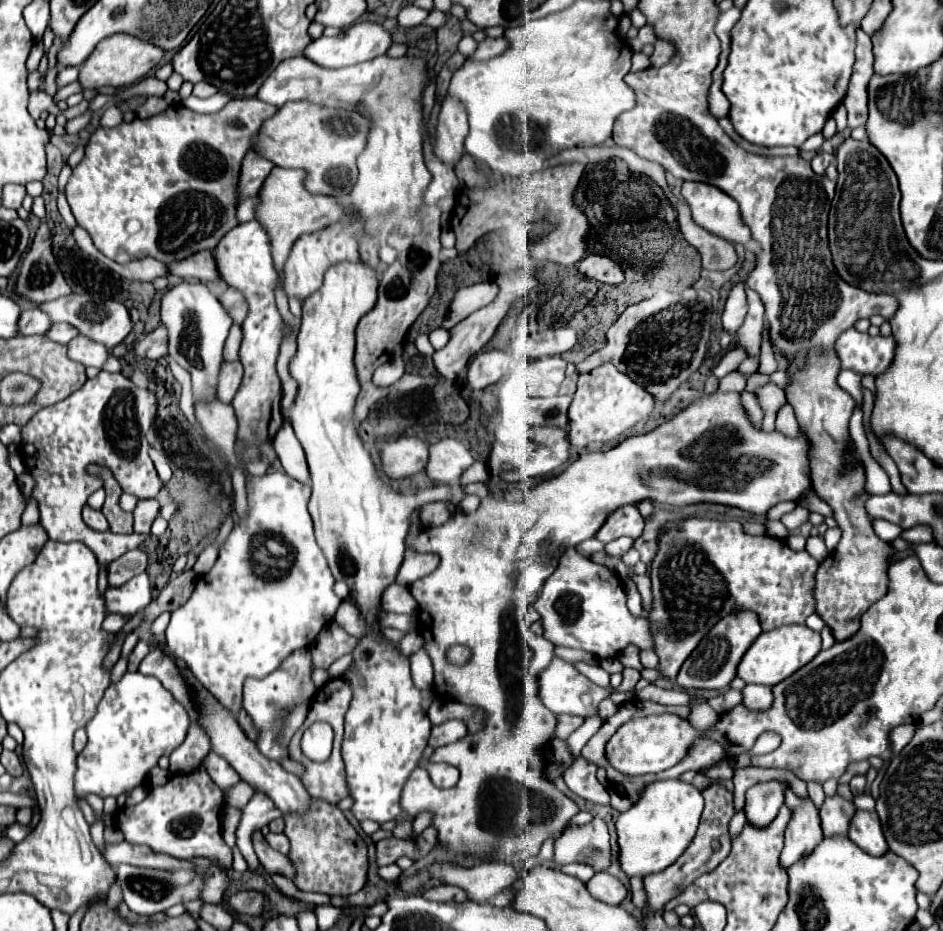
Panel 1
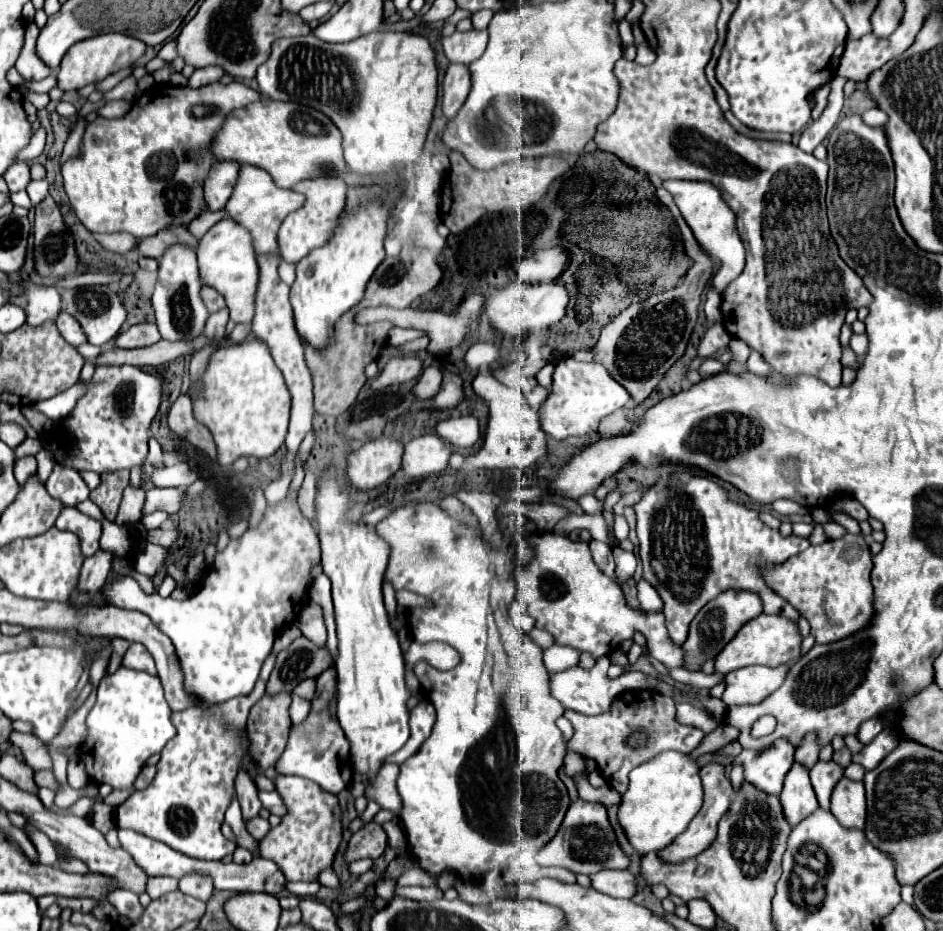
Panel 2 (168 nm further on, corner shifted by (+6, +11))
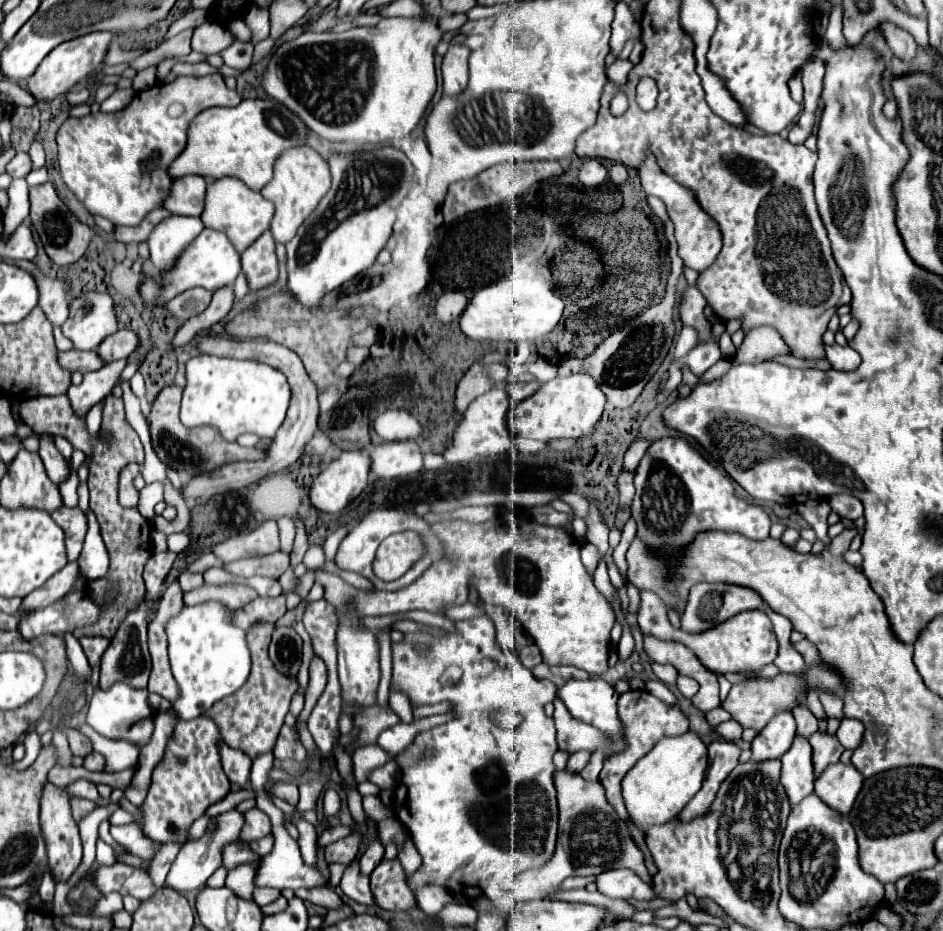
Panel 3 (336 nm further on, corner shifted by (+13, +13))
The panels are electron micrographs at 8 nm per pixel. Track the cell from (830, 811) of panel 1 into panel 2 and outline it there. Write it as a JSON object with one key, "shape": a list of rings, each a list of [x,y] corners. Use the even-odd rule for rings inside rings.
{"shape":[[[818,759],[818,763],[810,769],[812,787],[816,791],[820,807],[824,807],[824,809],[830,807],[832,789],[842,779],[842,775],[844,775],[844,767],[838,765],[836,761],[822,761],[822,759]]]}

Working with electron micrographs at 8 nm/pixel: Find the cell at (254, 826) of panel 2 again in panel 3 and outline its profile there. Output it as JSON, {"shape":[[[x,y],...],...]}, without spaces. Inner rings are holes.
{"shape":[[[227,811],[219,817],[213,819],[213,823],[209,825],[207,833],[201,837],[201,839],[195,839],[195,841],[189,841],[189,845],[183,845],[179,855],[175,857],[173,865],[171,865],[171,871],[167,875],[167,881],[165,885],[167,887],[173,887],[175,891],[179,893],[185,893],[185,891],[195,891],[195,889],[201,889],[205,887],[207,879],[213,875],[213,871],[221,865],[221,847],[229,841],[235,841],[239,839],[239,833],[245,825],[245,817],[243,813],[239,811]]]}

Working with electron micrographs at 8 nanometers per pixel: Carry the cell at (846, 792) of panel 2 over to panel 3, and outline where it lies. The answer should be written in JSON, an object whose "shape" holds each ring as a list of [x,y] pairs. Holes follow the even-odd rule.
{"shape":[[[835,763],[817,777],[815,793],[821,797],[821,801],[825,801],[825,805],[837,809],[841,815],[847,815],[853,807],[853,801],[857,799],[861,783],[863,777],[853,765]]]}

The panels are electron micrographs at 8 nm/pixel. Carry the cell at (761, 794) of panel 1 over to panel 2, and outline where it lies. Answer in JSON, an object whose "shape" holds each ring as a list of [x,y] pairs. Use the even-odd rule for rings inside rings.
{"shape":[[[776,739],[772,749],[744,749],[736,761],[742,761],[744,777],[748,783],[768,791],[768,795],[778,795],[782,791],[784,775],[794,763],[794,751],[796,747],[788,739]]]}

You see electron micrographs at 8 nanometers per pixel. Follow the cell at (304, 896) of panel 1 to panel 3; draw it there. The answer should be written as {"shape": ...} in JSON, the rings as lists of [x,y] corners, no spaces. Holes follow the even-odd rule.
{"shape":[[[313,887],[313,889],[299,889],[295,893],[299,899],[303,901],[311,901],[311,903],[317,903],[317,905],[323,905],[327,909],[337,909],[343,905],[341,897],[329,889],[329,887]]]}

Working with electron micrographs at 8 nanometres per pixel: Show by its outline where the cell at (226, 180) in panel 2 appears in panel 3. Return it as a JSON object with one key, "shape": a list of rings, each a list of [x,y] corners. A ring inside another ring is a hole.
{"shape":[[[201,175],[177,177],[171,187],[171,197],[163,207],[175,215],[201,215],[205,207],[207,181]]]}

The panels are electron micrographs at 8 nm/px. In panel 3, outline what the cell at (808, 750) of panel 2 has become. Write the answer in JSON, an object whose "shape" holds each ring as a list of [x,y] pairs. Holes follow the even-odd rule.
{"shape":[[[805,705],[795,709],[793,717],[795,717],[795,723],[797,723],[797,735],[807,739],[807,737],[811,737],[817,731],[817,719]]]}

